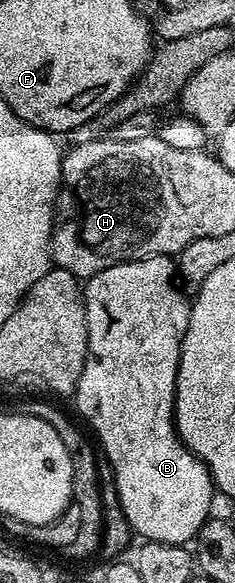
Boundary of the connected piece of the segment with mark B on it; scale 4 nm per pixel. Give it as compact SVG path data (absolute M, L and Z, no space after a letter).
M156 254L150 258L140 258L130 262L120 262L111 268L103 268L95 277L88 279L83 286L83 297L85 300L85 315L87 316L87 332L89 333L89 355L83 368L83 376L79 376L77 393L77 410L89 421L88 429L97 433L97 438L101 441L100 449L111 460L111 468L115 468L115 484L119 488L119 504L127 516L130 528L138 539L146 542L162 542L172 546L185 546L196 539L197 533L201 531L204 522L208 522L211 517L209 509L213 506L213 494L215 487L213 477L209 475L209 470L203 462L193 455L181 443L181 438L177 434L177 424L173 416L173 405L177 399L177 369L181 359L181 345L183 336L187 332L189 323L189 311L191 309L190 299L185 299L186 291L179 285L179 275L172 257L164 254Z

